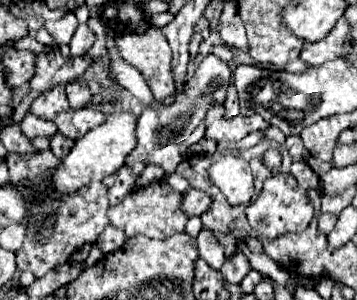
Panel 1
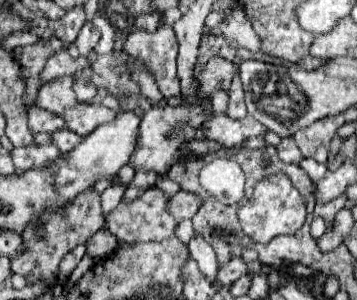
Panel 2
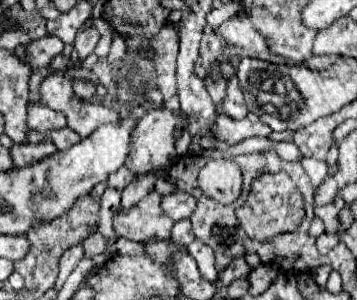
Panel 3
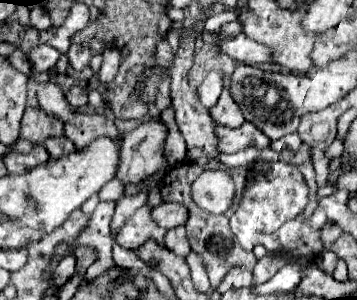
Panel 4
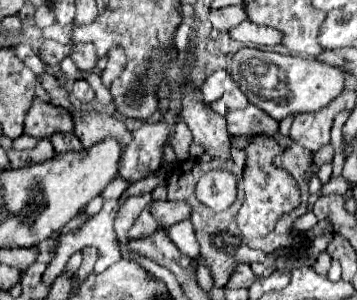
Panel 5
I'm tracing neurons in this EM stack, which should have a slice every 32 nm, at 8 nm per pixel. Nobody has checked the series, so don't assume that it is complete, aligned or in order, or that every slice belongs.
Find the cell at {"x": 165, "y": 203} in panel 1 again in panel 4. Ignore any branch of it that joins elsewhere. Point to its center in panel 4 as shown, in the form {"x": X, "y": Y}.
{"x": 140, "y": 228}

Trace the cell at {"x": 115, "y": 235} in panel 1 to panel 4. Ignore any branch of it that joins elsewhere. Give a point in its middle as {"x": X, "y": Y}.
{"x": 86, "y": 256}

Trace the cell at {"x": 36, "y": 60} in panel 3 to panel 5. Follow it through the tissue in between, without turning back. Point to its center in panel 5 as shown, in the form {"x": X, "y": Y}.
{"x": 53, "y": 53}

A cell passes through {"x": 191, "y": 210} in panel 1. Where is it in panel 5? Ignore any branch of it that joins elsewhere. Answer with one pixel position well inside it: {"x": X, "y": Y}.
{"x": 171, "y": 213}

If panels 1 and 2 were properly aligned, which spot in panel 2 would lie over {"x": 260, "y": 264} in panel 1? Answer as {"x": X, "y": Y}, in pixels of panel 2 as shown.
{"x": 253, "y": 267}

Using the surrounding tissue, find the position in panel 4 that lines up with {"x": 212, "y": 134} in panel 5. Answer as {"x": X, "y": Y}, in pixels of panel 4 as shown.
{"x": 205, "y": 137}

